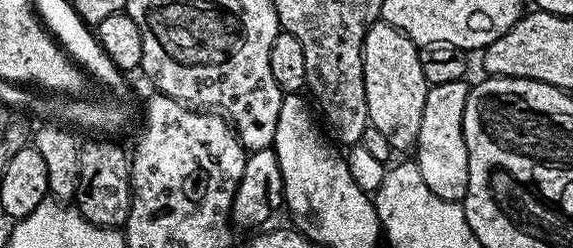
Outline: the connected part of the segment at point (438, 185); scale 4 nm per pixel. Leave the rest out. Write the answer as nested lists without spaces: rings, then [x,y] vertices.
[[[465,79],[447,81],[447,85],[432,85],[423,101],[423,121],[415,144],[415,162],[427,189],[448,203],[461,203],[467,193],[469,158],[467,141],[463,137],[463,109],[467,105],[470,84]]]

